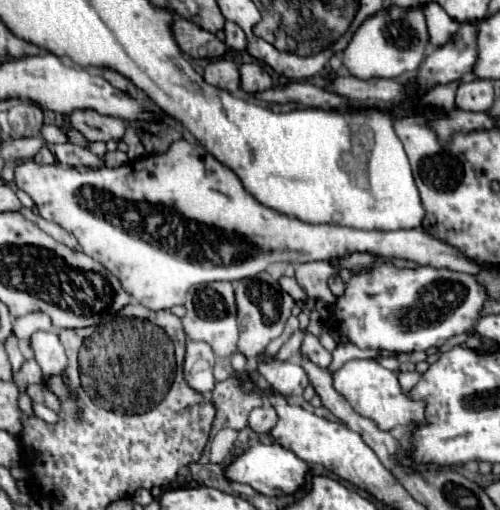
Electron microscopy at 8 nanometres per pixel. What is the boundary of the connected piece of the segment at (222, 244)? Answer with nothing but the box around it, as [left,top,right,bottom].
[16,138,482,310]

